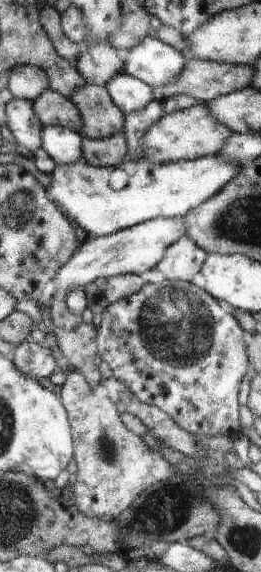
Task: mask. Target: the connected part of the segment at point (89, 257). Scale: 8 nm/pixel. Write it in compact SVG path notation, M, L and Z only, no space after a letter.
M173 216L173 218L159 217L153 220L142 222L134 227L122 231L114 232L109 236L89 238L79 253L74 256L61 270L55 275L53 286L56 291L71 288L83 288L97 278L111 279L122 274L143 274L153 270L163 260L163 255L169 250L171 244L175 244L181 237L187 234L187 224L183 216Z

